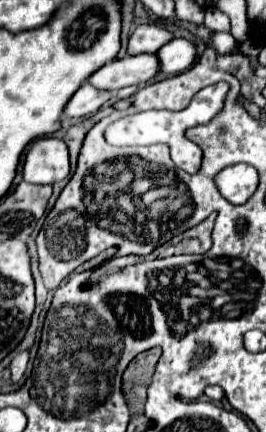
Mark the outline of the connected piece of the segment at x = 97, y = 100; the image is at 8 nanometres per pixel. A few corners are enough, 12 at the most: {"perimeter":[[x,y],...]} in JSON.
{"perimeter":[[84,82],[64,108],[64,116],[94,114],[112,98]]}

